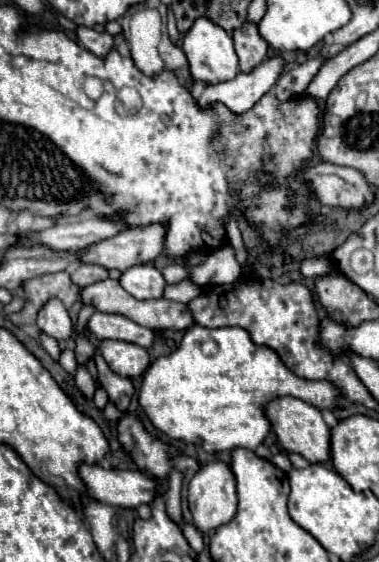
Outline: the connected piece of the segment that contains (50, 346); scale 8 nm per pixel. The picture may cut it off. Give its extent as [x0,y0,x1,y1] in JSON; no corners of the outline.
[39,333,61,361]

